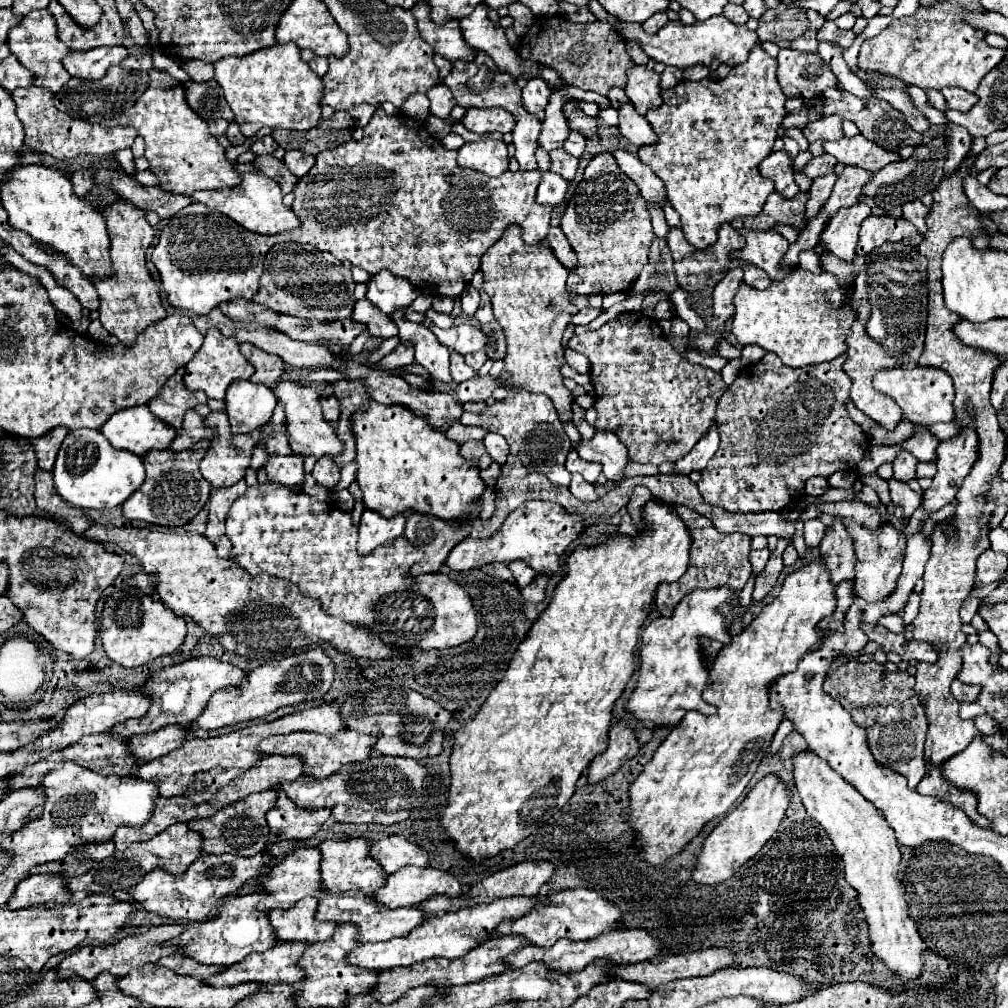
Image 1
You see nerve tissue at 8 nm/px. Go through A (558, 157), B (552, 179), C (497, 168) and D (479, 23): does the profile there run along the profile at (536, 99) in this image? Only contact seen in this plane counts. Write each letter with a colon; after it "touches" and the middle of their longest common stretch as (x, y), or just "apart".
A: apart
B: apart
C: apart
D: touches (540, 79)

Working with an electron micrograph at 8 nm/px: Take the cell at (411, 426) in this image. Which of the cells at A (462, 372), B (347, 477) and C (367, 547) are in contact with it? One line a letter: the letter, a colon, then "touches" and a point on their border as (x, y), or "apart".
A: apart
B: touches (357, 469)
C: touches (382, 516)

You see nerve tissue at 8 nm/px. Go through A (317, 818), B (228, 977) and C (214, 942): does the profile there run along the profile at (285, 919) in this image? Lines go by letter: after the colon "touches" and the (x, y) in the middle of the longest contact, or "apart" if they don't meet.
A: apart
B: touches (293, 941)
C: touches (271, 926)

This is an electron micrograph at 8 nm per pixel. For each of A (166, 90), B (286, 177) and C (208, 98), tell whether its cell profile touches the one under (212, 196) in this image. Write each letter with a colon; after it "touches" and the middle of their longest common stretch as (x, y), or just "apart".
A: touches (219, 188)
B: touches (272, 179)
C: apart

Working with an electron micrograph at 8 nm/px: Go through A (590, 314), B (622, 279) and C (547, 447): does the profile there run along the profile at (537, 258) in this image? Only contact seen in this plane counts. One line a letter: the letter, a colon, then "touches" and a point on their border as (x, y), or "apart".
A: touches (578, 312)
B: touches (569, 289)
C: touches (547, 396)

